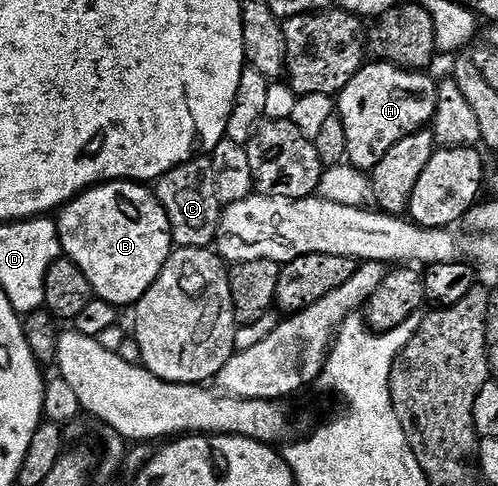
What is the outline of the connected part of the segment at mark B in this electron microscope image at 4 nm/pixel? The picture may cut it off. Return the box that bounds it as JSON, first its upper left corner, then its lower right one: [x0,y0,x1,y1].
[57,181,174,309]

